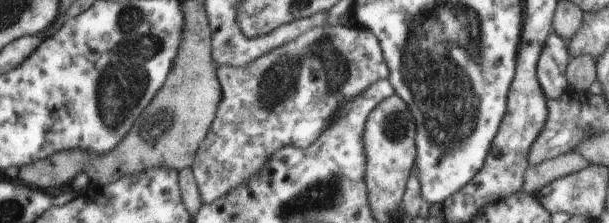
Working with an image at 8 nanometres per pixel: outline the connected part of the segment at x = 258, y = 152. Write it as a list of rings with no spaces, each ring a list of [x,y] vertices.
[[[338,23],[335,26],[313,27],[311,30],[305,31],[304,34],[297,36],[291,42],[287,42],[273,51],[267,51],[264,55],[253,59],[251,63],[244,64],[244,66],[215,65],[215,76],[217,76],[219,88],[221,88],[221,100],[219,100],[216,108],[215,118],[209,126],[208,134],[195,152],[194,163],[190,168],[199,191],[199,198],[203,203],[211,204],[217,198],[220,198],[221,195],[235,190],[241,183],[247,183],[253,175],[259,175],[259,172],[264,171],[264,168],[271,162],[273,154],[276,154],[281,148],[287,146],[305,148],[311,146],[325,130],[328,130],[335,123],[335,120],[339,118],[340,112],[343,111],[344,104],[348,103],[349,99],[356,98],[363,90],[367,90],[371,84],[377,82],[379,79],[387,78],[388,72],[389,68],[387,68],[387,64],[383,60],[381,44],[377,40],[377,37],[373,36],[372,32],[369,32],[369,29],[355,28],[350,25],[343,26],[343,24]]]

